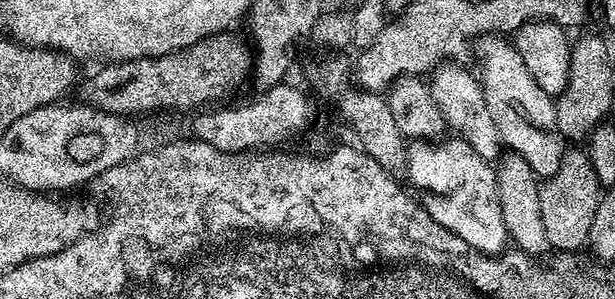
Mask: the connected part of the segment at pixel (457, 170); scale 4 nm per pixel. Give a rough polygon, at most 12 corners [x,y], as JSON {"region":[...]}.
{"region":[[467,140],[414,141],[406,175],[442,228],[509,244],[496,169]]}

